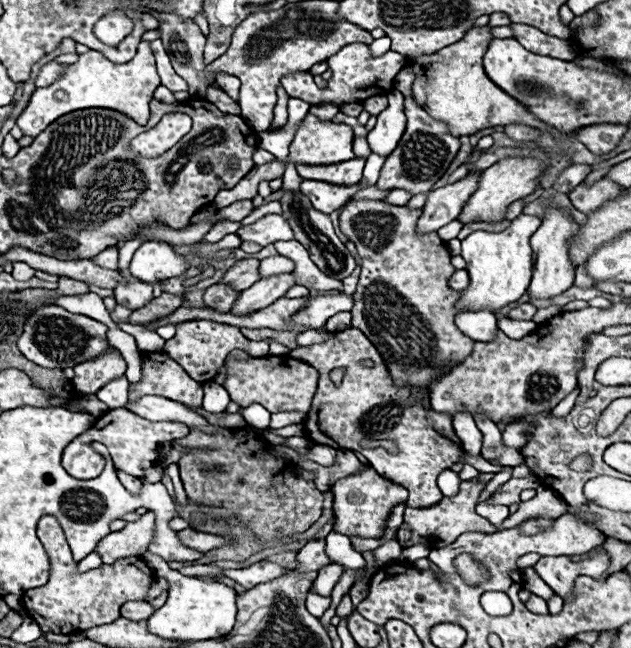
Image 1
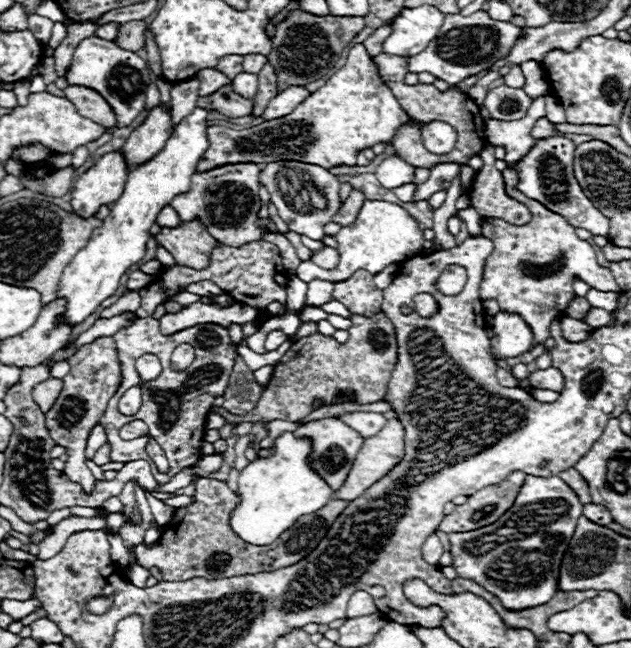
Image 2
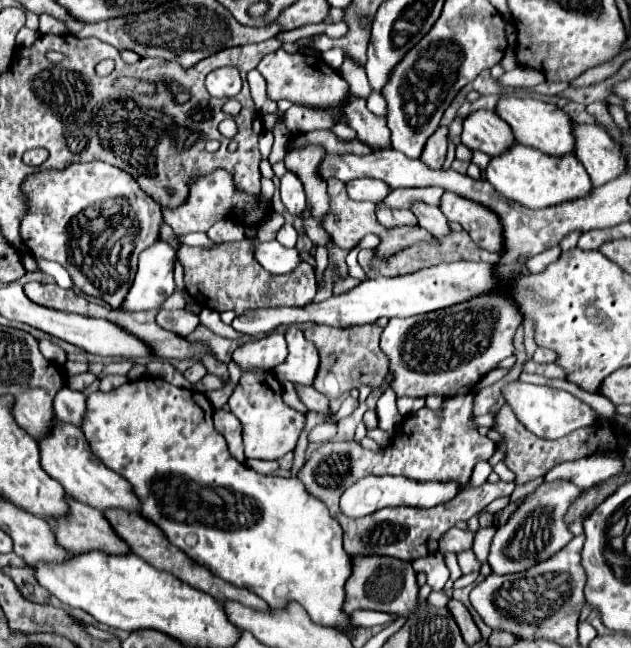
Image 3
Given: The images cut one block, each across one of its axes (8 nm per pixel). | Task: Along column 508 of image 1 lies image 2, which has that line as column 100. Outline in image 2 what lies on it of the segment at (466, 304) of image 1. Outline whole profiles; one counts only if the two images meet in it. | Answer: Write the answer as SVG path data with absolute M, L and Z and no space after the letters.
M194 108L178 126L174 126L172 136L166 140L166 146L152 160L136 166L128 174L128 184L124 186L124 194L112 204L110 216L102 220L100 228L92 230L92 236L84 250L72 258L72 262L64 268L58 296L68 300L66 318L72 326L80 324L88 318L100 302L112 296L120 284L124 272L142 260L146 252L146 242L150 238L150 226L156 222L158 212L170 204L170 200L178 194L190 190L190 176L196 172L196 166L202 154L208 150L208 112L204 108Z

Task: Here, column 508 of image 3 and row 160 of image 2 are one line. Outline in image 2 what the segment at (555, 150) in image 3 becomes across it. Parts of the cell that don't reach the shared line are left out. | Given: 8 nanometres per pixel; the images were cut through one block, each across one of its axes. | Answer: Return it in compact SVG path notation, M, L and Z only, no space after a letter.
M108 152L86 170L72 186L72 212L82 218L90 218L102 204L116 202L128 180L128 166L124 152Z

